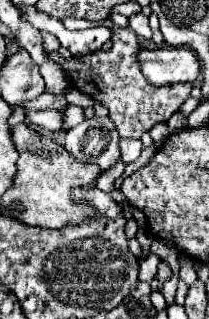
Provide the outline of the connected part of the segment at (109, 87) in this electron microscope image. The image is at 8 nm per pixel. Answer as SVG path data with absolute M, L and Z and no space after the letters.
M112 29L112 49L110 51L96 51L90 53L88 57L72 57L72 59L62 59L60 53L48 53L50 59L58 61L62 69L66 71L68 79L76 89L82 93L88 93L92 99L100 101L110 109L110 119L114 121L120 137L130 137L130 139L140 139L142 133L150 131L156 123L168 121L178 107L190 97L192 85L164 85L156 89L156 85L148 85L144 75L140 73L136 65L136 49L140 47L136 33L130 29Z

